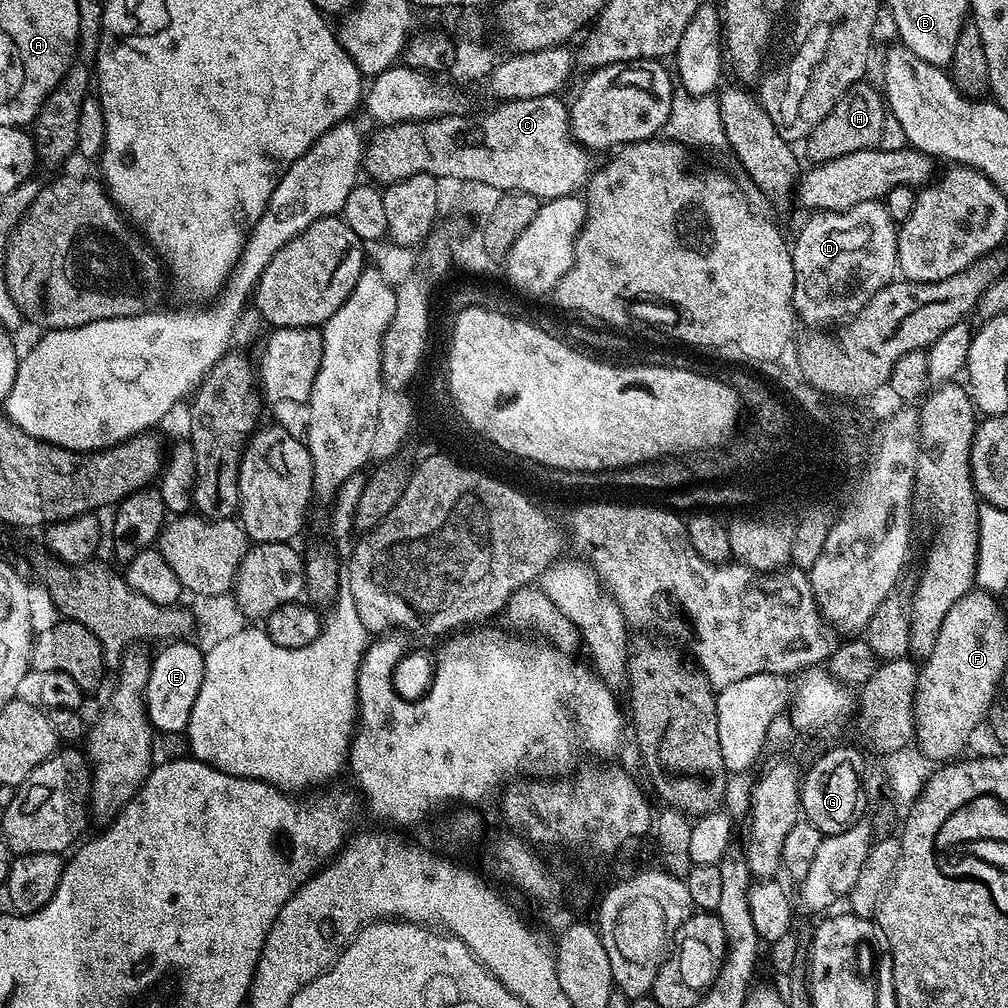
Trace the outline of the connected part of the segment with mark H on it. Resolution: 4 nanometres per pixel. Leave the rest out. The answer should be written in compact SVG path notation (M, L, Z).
M861 82L849 89L840 101L814 126L814 130L806 137L809 161L824 164L834 158L842 158L842 154L854 154L858 150L866 150L879 145L883 136L886 121L886 105L884 97L868 85Z

